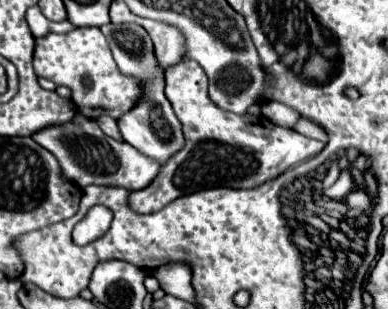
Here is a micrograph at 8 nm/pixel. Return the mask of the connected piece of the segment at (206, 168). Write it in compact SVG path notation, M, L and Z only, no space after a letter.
M183 58L179 64L165 70L165 96L171 102L185 136L185 146L173 154L165 164L161 164L159 174L153 182L141 190L129 194L129 204L135 212L153 214L179 196L193 194L207 188L257 188L267 180L277 178L287 168L293 168L325 146L323 142L301 136L291 128L277 126L263 116L237 116L227 110L217 108L207 94L207 76L203 68Z

